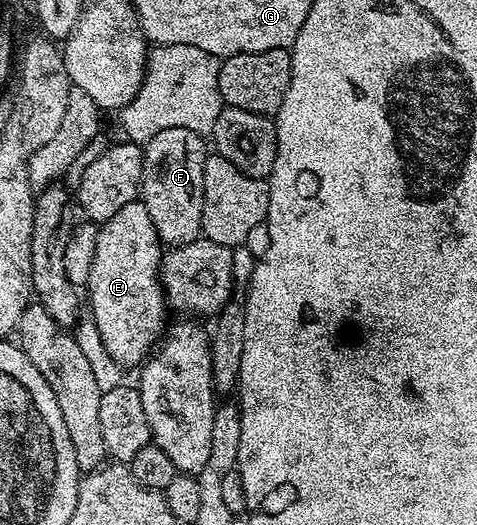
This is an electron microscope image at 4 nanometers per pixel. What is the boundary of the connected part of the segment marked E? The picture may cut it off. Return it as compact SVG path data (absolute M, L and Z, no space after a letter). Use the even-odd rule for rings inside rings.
M139 199L127 203L127 207L111 219L107 219L97 230L95 243L95 260L91 263L89 283L87 286L87 309L98 328L99 339L106 348L107 355L119 366L140 366L148 358L151 350L162 340L167 329L165 309L167 298L165 290L161 288L161 258L163 246L159 235L155 231L155 223L151 223L151 215L147 215L145 205Z

